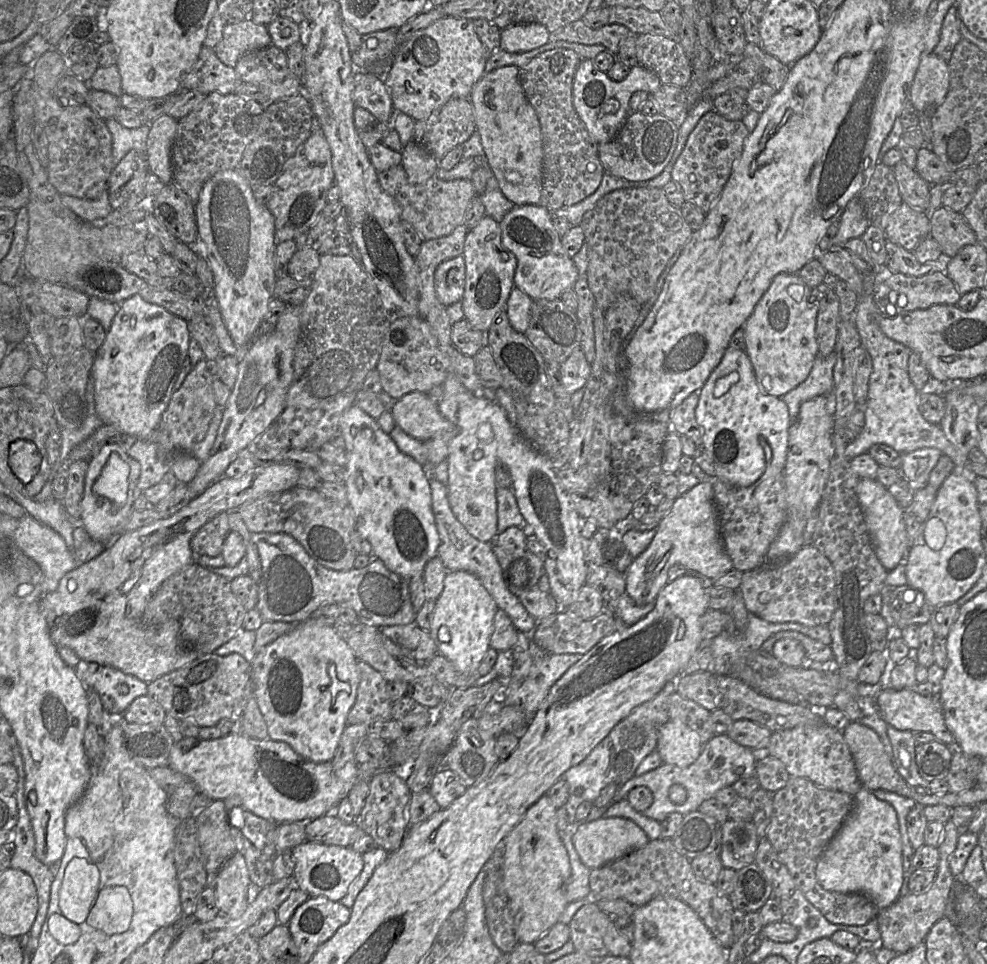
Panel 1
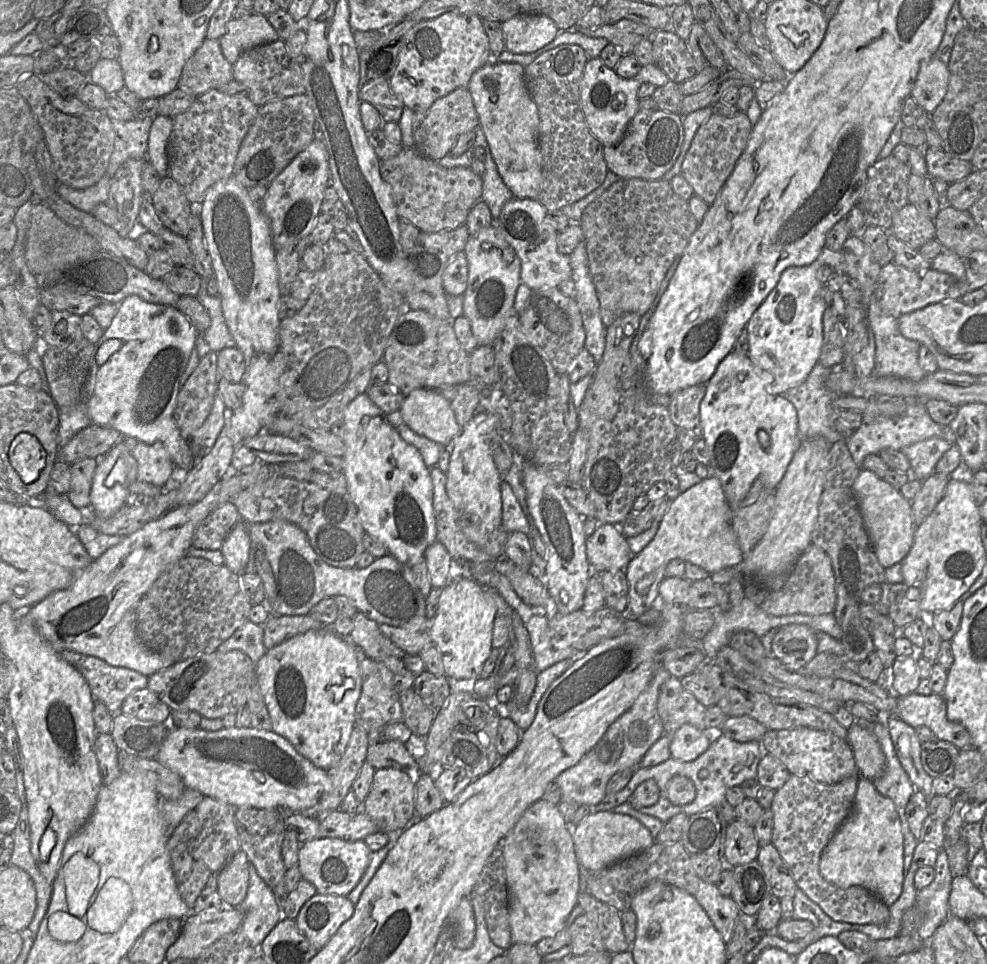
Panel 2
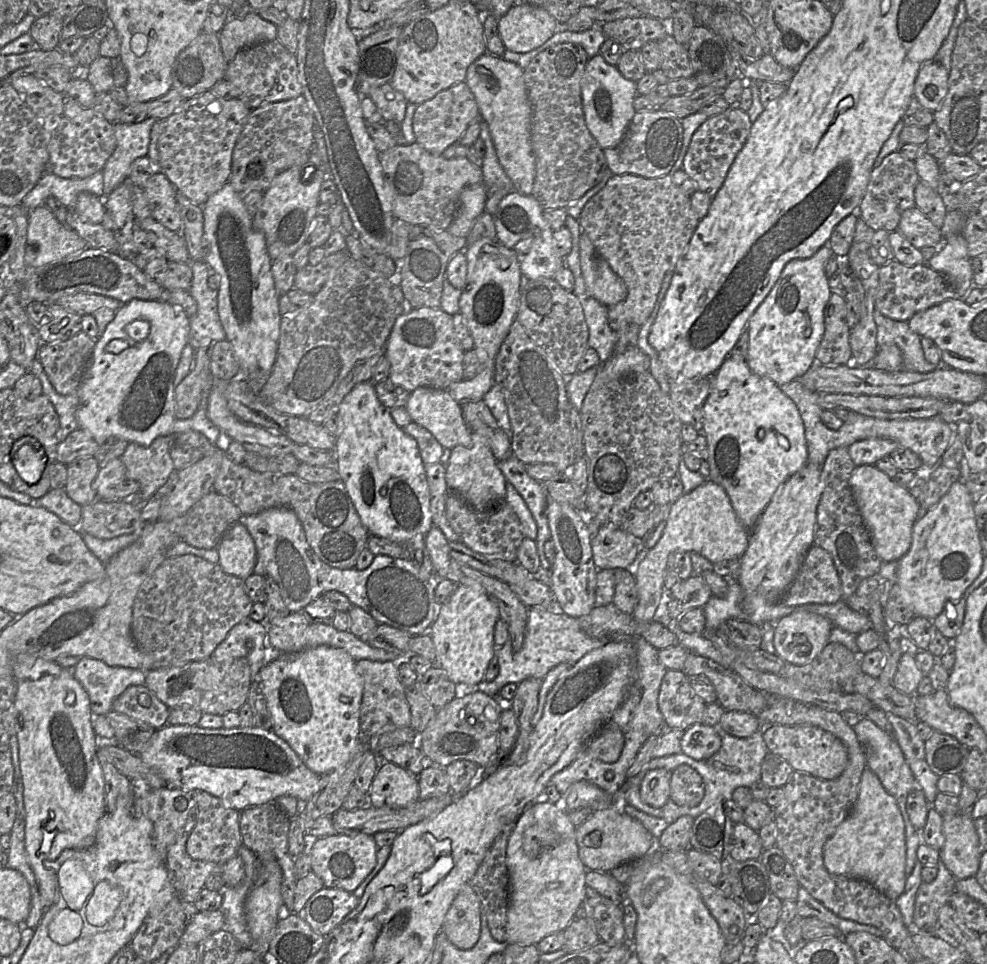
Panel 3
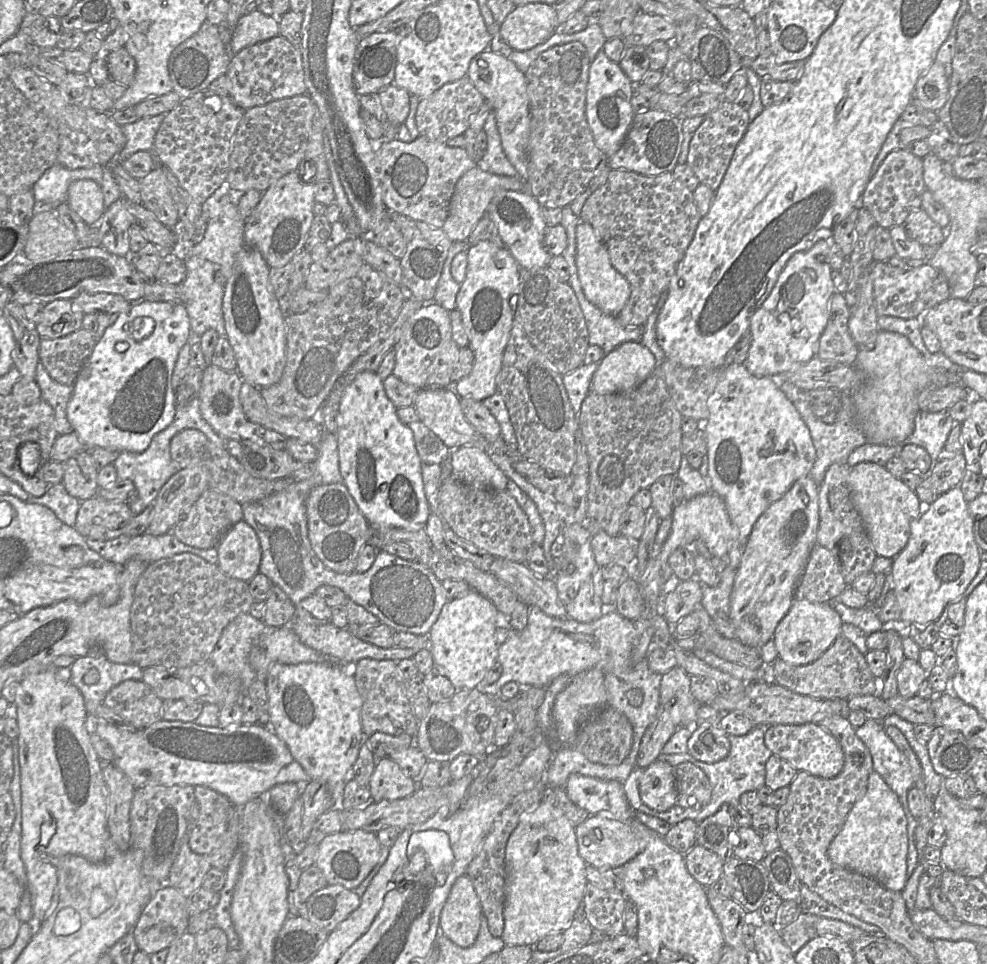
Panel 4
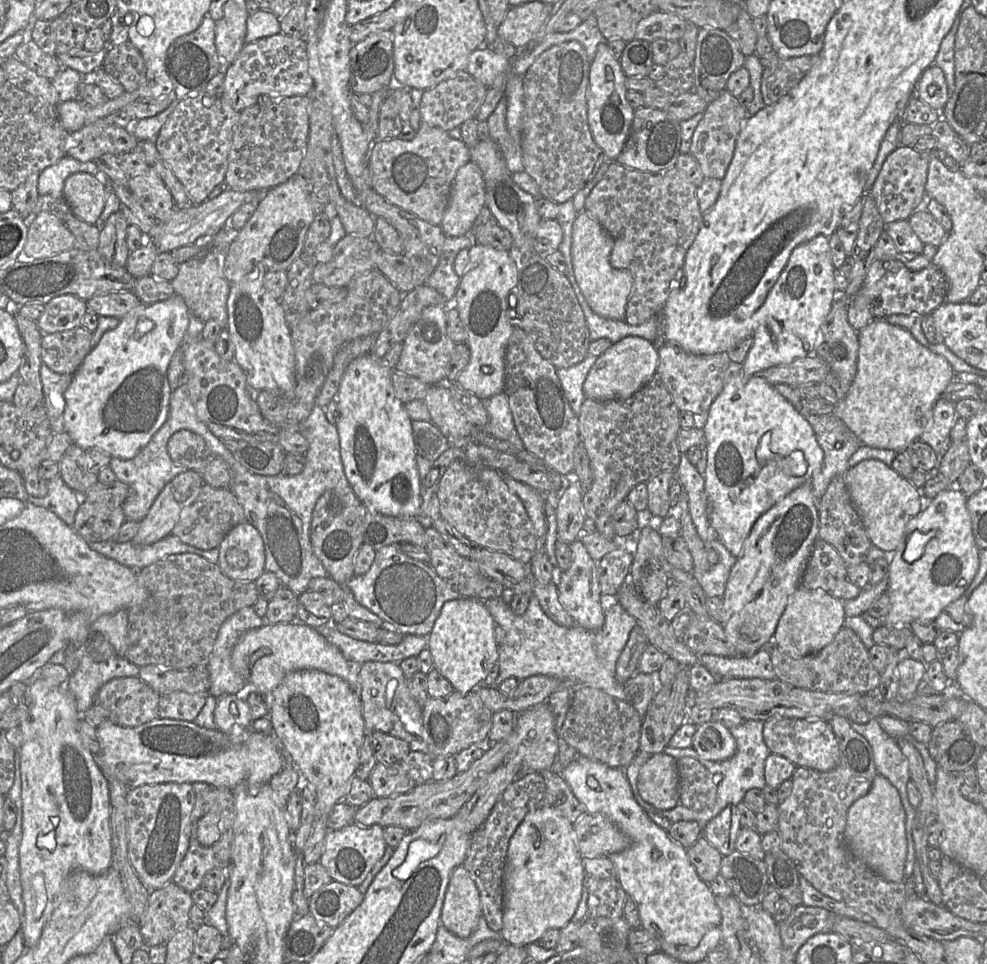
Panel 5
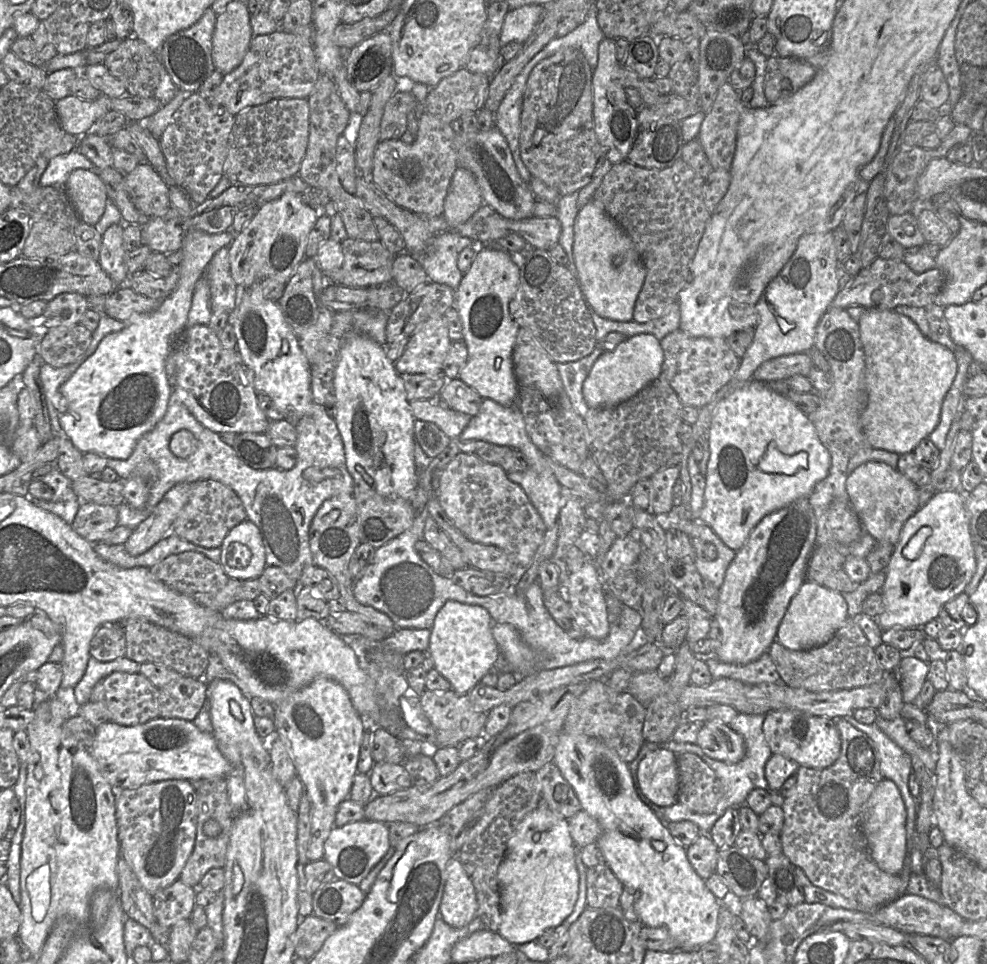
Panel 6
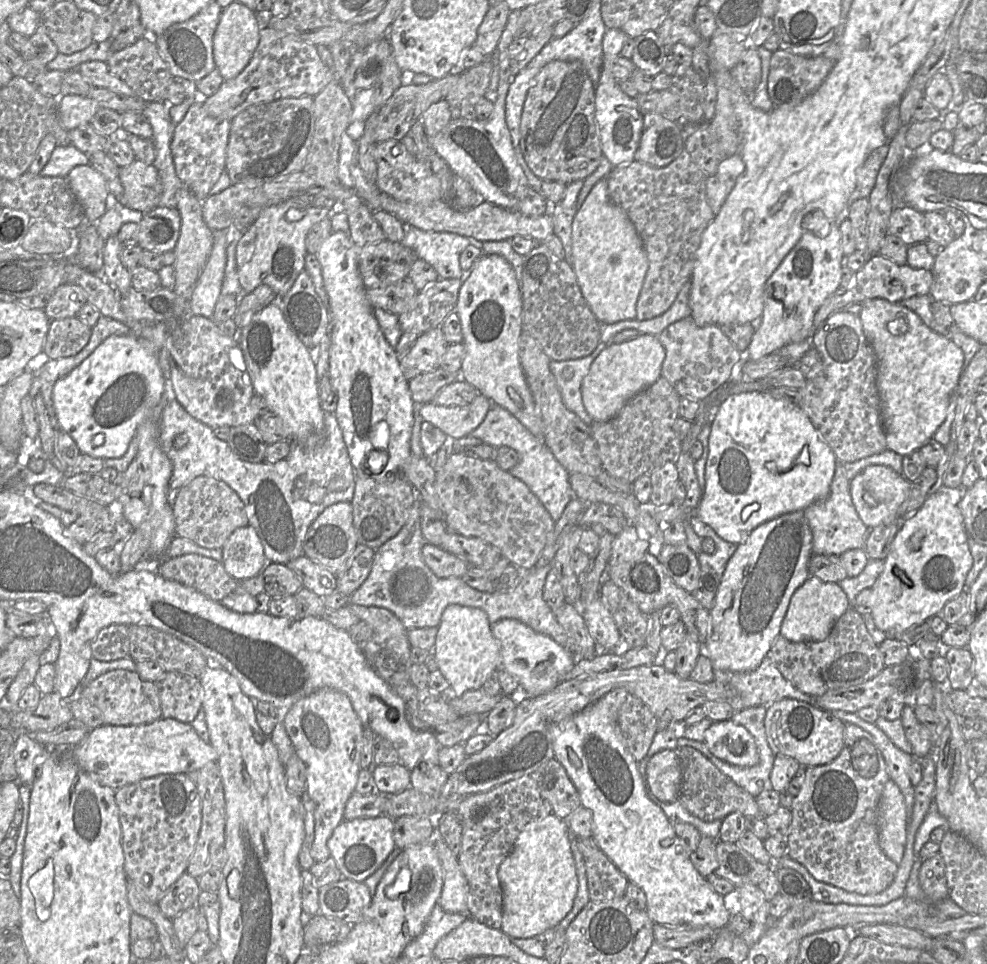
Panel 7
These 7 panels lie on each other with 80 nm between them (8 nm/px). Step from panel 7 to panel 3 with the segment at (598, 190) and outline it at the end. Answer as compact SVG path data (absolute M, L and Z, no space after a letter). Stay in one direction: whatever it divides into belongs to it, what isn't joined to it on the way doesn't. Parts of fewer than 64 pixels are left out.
M581 232L579 247L580 267L588 293L607 307L624 300L625 283L597 253L585 232Z

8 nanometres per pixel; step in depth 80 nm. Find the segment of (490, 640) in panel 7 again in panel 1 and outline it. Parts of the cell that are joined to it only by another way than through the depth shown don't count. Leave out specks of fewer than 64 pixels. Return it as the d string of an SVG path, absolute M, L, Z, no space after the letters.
M450 571L444 579L444 588L436 600L429 634L438 652L466 674L477 673L490 648L494 631L494 617L498 607L480 580L466 571Z

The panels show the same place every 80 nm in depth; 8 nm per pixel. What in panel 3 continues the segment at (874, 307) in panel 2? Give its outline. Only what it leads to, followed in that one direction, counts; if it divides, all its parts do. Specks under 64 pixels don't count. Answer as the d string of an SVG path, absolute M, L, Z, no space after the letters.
M874 310L874 321L877 328L876 342L878 347L896 345L902 354L903 369L927 373L945 365L934 365L924 357L921 336L909 328L908 321L896 321Z

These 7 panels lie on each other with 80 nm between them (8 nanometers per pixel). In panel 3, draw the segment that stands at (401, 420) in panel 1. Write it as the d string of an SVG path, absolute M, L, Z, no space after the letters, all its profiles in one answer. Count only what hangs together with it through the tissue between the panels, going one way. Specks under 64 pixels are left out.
M417 388L410 393L404 408L412 422L428 430L444 448L452 449L458 445L470 444L472 431L463 418L461 404L446 389Z

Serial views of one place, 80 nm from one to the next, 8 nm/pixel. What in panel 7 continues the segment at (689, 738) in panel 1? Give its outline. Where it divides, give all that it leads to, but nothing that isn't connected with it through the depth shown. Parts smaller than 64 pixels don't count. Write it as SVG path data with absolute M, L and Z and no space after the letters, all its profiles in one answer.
M730 719L713 722L705 731L704 744L715 757L730 765L752 767L759 762L753 736Z

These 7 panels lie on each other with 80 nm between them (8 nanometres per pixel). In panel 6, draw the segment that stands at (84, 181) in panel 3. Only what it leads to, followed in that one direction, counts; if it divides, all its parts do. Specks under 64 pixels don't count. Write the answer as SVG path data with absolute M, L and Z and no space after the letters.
M77 149L60 154L49 160L48 166L41 175L40 186L63 187L69 174L79 168L95 170L93 163Z

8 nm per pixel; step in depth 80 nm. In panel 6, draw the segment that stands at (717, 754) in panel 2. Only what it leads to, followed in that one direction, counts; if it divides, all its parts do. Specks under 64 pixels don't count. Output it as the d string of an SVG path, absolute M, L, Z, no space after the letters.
M738 713L738 715L730 722L729 726L732 730L740 734L745 741L746 754L744 758L738 763L725 763L708 757L702 749L697 744L691 743L678 743L672 739L663 745L657 743L649 743L648 751L655 751L660 747L664 747L667 750L679 753L693 753L699 756L712 770L715 771L716 775L722 782L723 787L723 797L720 799L716 806L716 809L711 814L697 814L691 811L688 807L683 805L681 802L676 802L674 805L669 807L659 807L660 813L662 813L671 823L676 823L680 821L691 821L695 823L701 833L708 834L715 822L725 813L725 811L730 807L739 808L741 805L746 803L746 798L748 794L755 788L761 788L768 790L768 782L765 777L765 765L771 755L773 754L769 745L766 742L763 733L763 724L766 715L764 714L743 714Z

